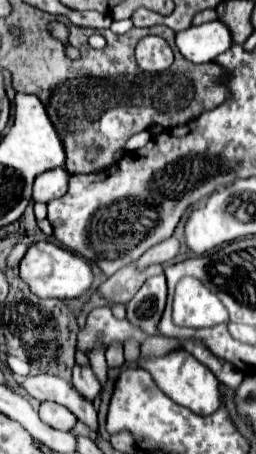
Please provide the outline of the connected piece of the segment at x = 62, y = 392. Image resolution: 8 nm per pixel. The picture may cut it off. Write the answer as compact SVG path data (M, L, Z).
M38 374L38 376L28 376L20 386L38 402L50 400L66 406L80 422L84 422L90 430L98 434L98 418L94 406L86 402L66 380L50 374Z

